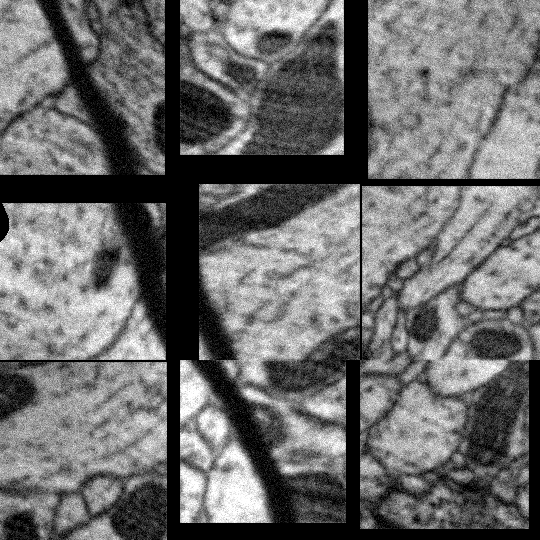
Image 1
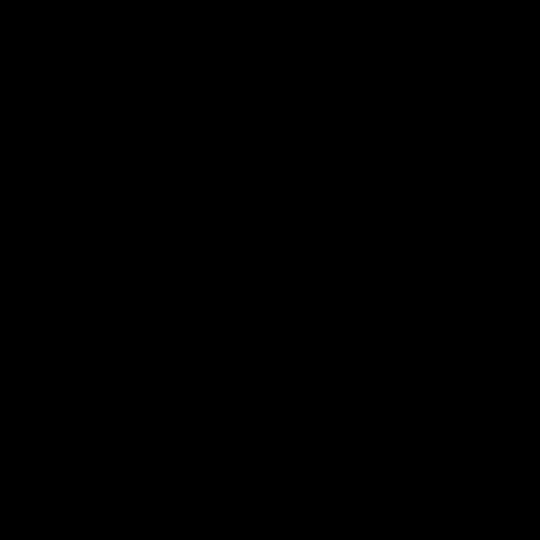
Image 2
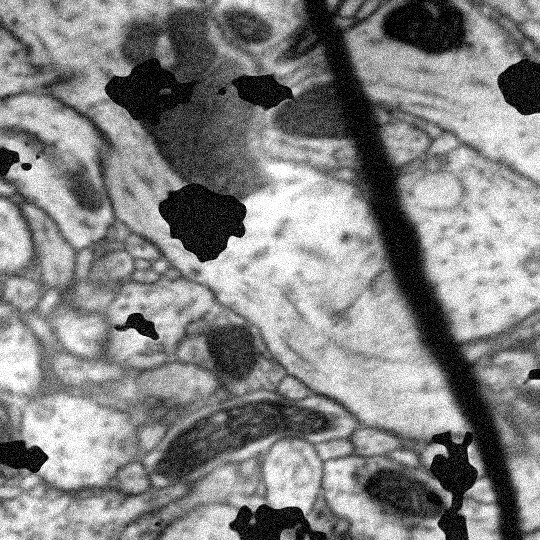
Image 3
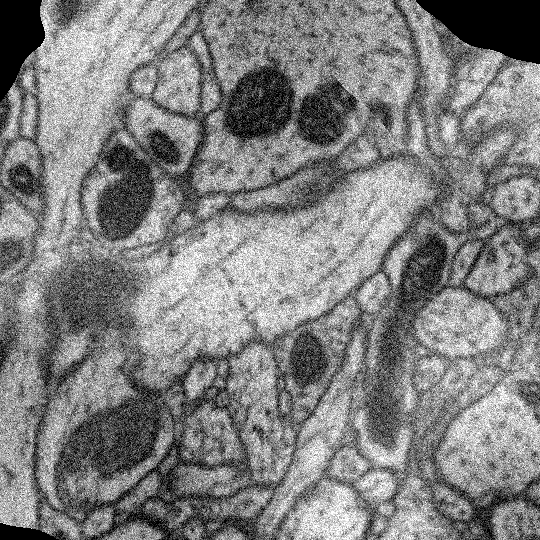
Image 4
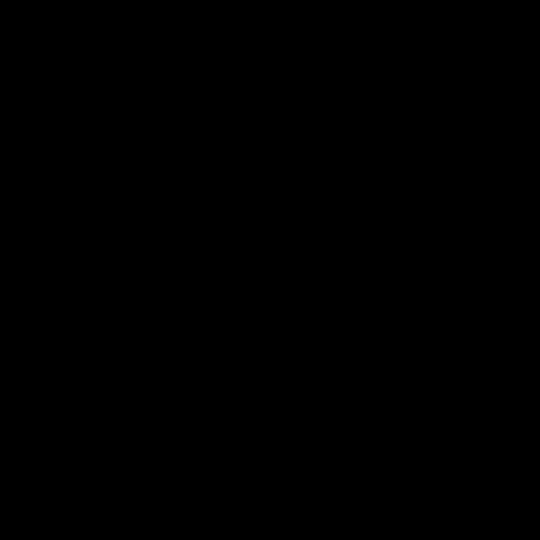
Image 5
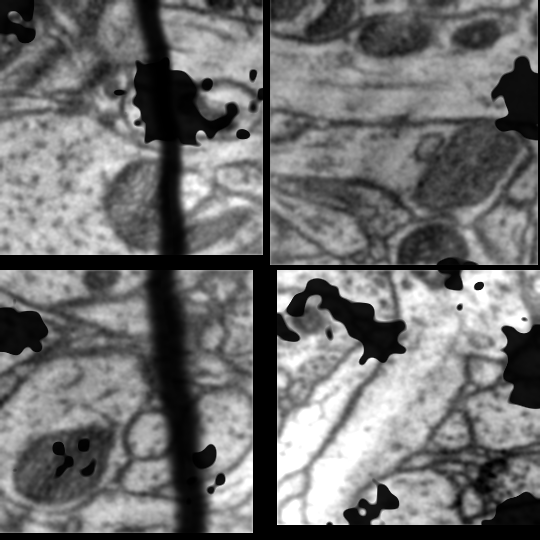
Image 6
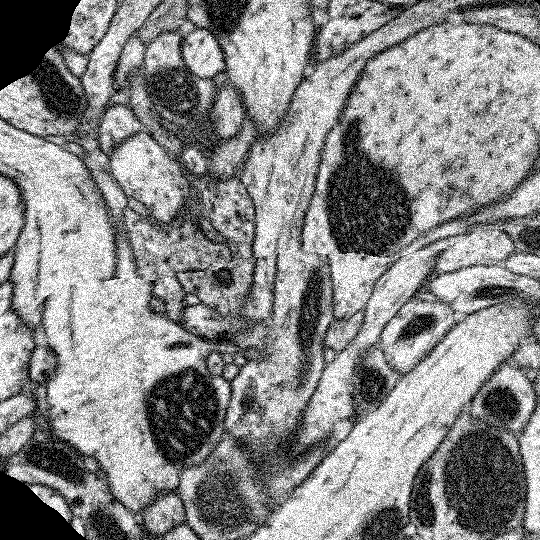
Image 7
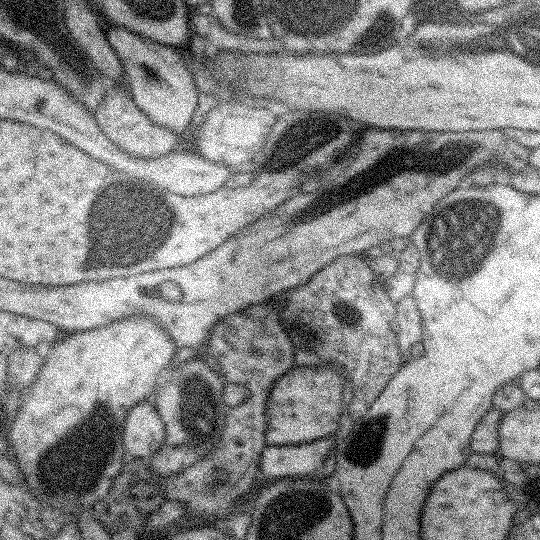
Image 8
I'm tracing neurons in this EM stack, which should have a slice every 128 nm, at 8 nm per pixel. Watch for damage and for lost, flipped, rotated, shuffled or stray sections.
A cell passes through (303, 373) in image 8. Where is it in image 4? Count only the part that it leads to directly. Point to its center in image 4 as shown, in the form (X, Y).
(458, 322)

